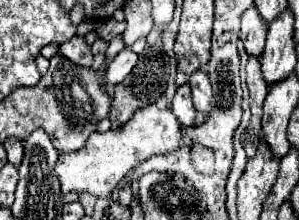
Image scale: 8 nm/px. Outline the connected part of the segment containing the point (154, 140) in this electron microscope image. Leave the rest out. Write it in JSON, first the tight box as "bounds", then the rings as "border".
{"bounds":[57,104,181,198],"border":[[[155,104],[145,106],[133,114],[133,118],[117,128],[109,130],[105,134],[91,134],[87,140],[87,146],[73,154],[61,154],[57,162],[57,176],[61,180],[63,194],[75,190],[75,192],[91,192],[97,198],[111,198],[113,190],[119,188],[119,182],[143,160],[157,156],[157,154],[169,154],[179,148],[181,142],[181,124],[177,122],[175,114],[167,110],[159,110]]]}

